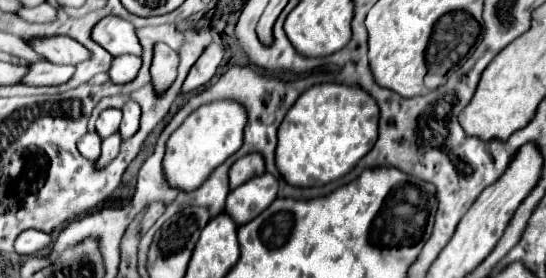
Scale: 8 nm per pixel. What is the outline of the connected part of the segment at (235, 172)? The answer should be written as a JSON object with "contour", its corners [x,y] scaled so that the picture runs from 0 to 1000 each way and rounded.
{"contour":[[[452,554],[452,561],[438,568],[419,612],[419,683],[430,683],[434,669],[449,662],[452,647],[460,647],[467,633],[478,633],[482,619],[485,619],[482,561]]]}

